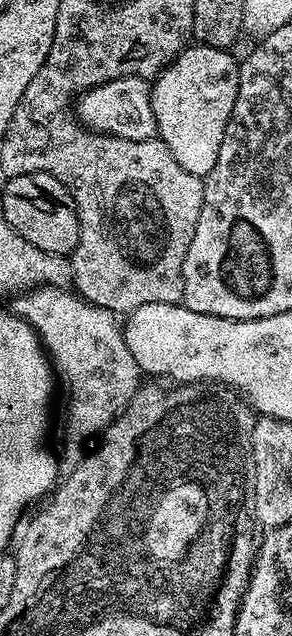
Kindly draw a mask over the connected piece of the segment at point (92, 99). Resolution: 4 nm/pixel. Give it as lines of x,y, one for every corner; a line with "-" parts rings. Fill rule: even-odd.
123,76
91,88
75,101
74,111
76,119
84,127
91,132
101,132
103,136
127,140
150,140
157,135
152,105
152,84
143,80
141,76

